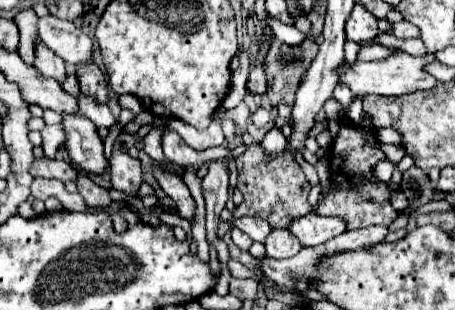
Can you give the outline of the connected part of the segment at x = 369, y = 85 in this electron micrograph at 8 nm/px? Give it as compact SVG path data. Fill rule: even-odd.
M398 52L382 62L356 62L356 64L342 64L338 70L338 84L344 84L356 96L378 94L378 96L400 96L410 94L412 90L428 90L436 84L436 78L424 72L424 58L410 56L406 52Z

